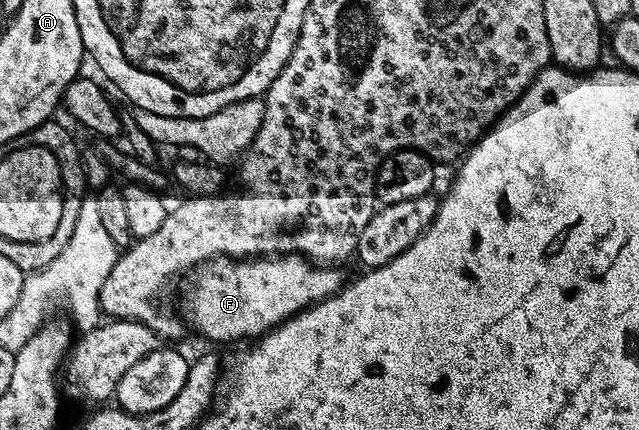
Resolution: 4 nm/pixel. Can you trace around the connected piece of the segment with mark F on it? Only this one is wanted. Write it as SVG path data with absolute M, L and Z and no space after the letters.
M275 255L272 257L218 257L210 259L200 269L188 276L187 289L183 295L183 305L179 308L184 322L209 339L229 343L232 339L260 337L278 327L293 315L314 307L319 301L331 297L341 290L343 278L333 265L322 265L306 259L304 255Z

